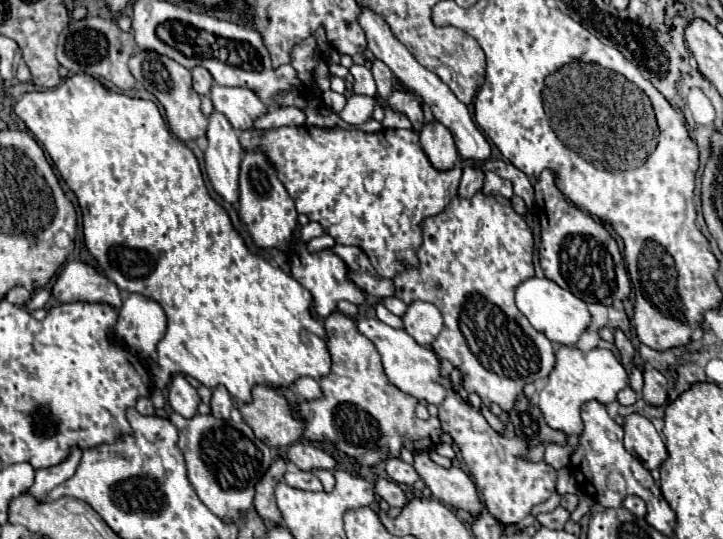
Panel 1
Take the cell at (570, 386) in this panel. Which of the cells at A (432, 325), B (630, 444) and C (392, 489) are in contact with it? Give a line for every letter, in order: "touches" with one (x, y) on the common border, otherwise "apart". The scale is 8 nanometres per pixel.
A: apart
B: apart
C: apart

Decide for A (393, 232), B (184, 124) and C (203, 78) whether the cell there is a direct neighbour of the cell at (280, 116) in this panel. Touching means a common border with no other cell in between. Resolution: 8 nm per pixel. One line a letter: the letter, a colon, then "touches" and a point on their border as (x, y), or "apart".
A: touches (279, 127)
B: apart
C: apart

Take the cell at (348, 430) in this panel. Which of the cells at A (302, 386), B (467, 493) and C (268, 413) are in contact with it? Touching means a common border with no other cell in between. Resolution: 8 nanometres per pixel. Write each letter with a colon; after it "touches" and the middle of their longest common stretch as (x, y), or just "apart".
A: touches (316, 398)
B: touches (421, 449)
C: touches (296, 418)

